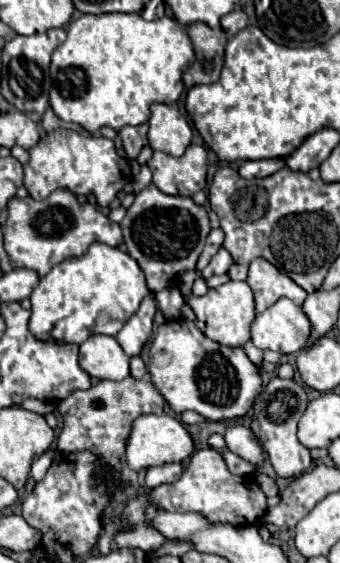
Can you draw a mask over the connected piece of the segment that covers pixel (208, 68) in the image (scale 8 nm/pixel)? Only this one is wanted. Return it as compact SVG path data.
M194 22L186 26L186 32L192 40L196 62L184 72L182 80L186 86L196 84L212 84L220 78L220 70L224 66L224 48L228 42L228 36L224 32L224 38L216 34L210 26L202 22Z

